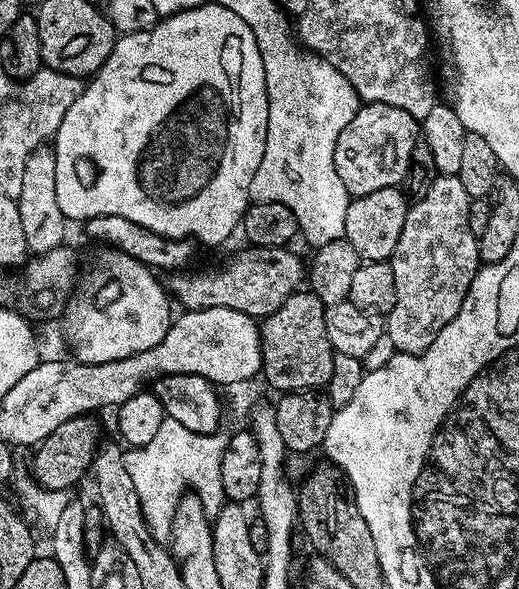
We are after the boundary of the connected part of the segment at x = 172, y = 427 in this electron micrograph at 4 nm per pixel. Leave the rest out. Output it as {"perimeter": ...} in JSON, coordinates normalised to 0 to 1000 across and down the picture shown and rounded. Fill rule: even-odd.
{"perimeter":[[[324,713],[304,723],[304,737],[297,737],[289,750],[252,762],[241,772],[239,789],[250,801],[277,883],[297,915],[316,920],[329,912],[331,881],[356,830],[383,842],[403,879],[414,878],[435,854],[428,825],[428,771],[439,756],[439,740],[428,735],[418,730],[405,740],[391,740],[374,730],[358,730],[351,716]]]}

